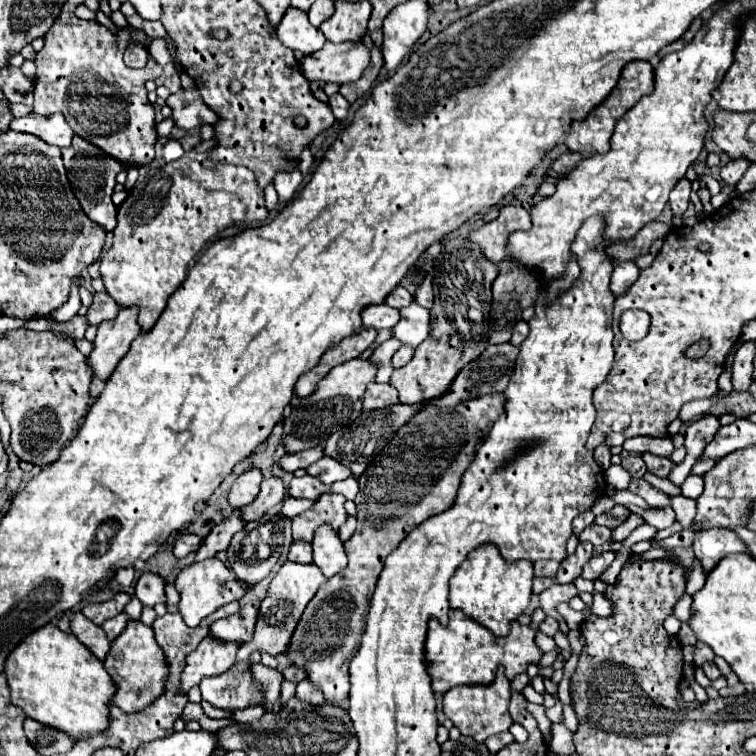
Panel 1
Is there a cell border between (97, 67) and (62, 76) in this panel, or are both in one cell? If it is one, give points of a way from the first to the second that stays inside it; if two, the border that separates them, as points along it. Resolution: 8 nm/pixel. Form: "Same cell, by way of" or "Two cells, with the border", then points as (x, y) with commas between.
Same cell, by way of (77, 62)

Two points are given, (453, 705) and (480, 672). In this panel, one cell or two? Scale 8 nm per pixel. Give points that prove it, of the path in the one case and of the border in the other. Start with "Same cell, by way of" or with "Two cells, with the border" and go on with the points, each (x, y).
Two cells, with the border (444, 694), (457, 686), (492, 684), (496, 678), (499, 666), (503, 666), (507, 678), (511, 682)

